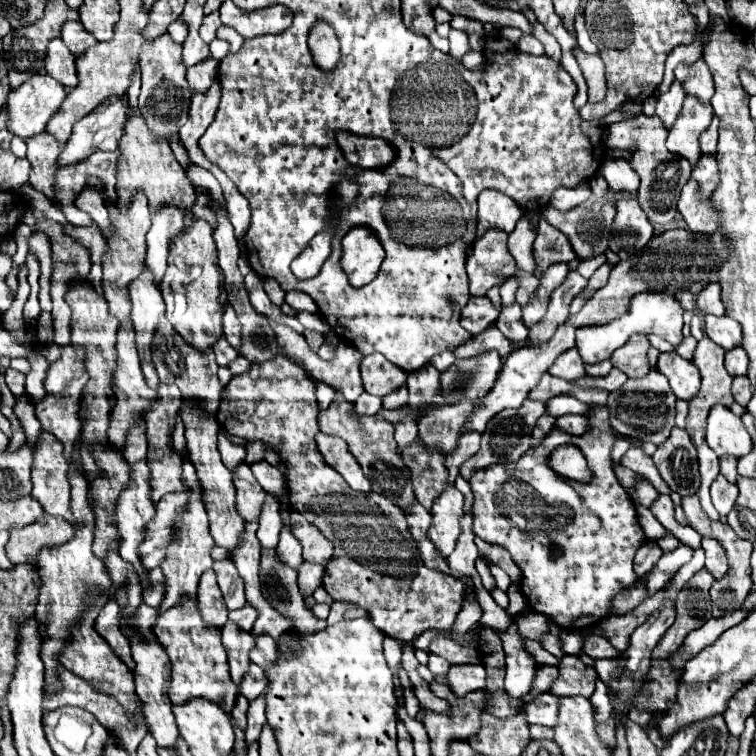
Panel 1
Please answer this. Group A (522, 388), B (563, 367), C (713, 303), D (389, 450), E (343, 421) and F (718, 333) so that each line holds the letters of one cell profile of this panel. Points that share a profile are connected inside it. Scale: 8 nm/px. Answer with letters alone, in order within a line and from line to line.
A
B
C
D E
F

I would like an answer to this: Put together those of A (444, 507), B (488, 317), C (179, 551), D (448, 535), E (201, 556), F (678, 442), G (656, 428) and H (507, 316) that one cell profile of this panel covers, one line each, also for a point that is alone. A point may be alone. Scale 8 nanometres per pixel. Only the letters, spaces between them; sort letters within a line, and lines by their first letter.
A D
B
C E
F
G
H

